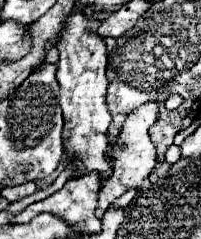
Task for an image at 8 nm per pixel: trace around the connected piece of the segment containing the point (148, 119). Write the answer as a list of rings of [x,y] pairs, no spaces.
[[[147,102],[141,108],[137,108],[135,112],[131,112],[121,128],[121,134],[117,136],[117,142],[113,144],[111,150],[111,176],[107,180],[103,180],[101,192],[99,192],[99,204],[97,204],[97,216],[101,218],[103,212],[111,206],[111,202],[115,198],[119,198],[125,190],[141,186],[141,182],[151,174],[151,170],[157,164],[157,154],[155,154],[155,146],[149,138],[149,128],[157,122],[159,118],[159,104],[157,102]]]

